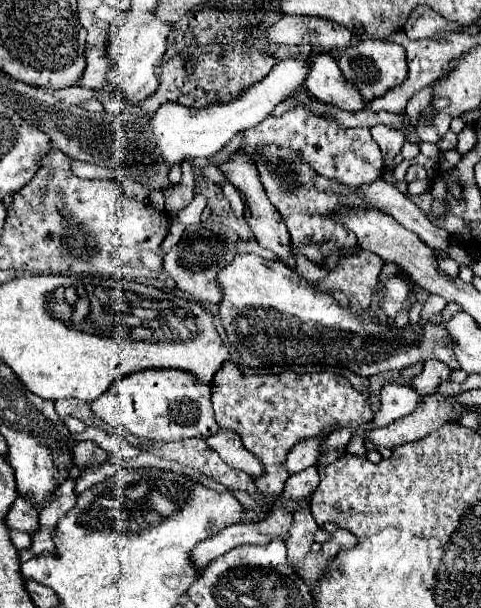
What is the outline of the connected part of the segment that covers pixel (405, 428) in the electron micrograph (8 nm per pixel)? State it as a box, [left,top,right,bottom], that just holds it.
[365,396,465,450]

